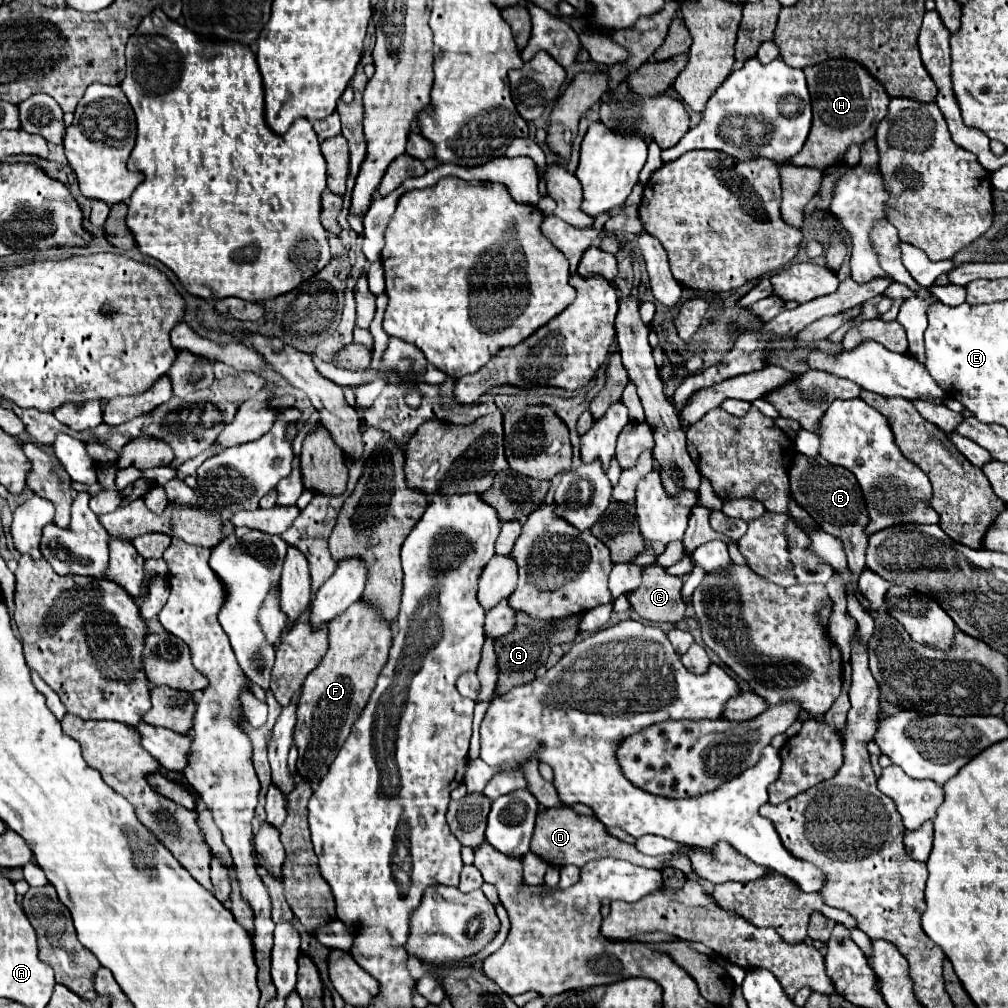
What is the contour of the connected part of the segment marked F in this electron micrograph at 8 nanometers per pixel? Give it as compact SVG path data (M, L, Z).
M357 601L329 625L329 649L321 663L307 675L301 697L297 701L297 723L293 729L293 743L299 749L297 775L311 783L315 789L325 777L339 749L351 733L353 723L359 719L367 705L379 671L387 663L393 631L381 621L379 613L365 601Z

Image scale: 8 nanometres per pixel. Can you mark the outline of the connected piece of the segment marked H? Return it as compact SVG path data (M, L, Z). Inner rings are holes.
M831 59L823 65L813 65L805 69L811 105L813 105L813 125L803 149L789 161L797 167L815 167L819 171L843 159L849 145L861 145L863 141L875 137L879 121L887 115L889 97L883 87L855 61Z

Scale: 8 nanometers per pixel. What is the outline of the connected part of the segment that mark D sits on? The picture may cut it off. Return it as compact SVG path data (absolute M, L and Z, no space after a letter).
M541 807L539 809L535 833L533 833L533 839L531 839L531 851L553 867L565 867L565 865L583 867L587 861L593 861L593 859L615 857L615 859L625 859L625 861L629 861L633 865L639 865L639 867L661 871L663 867L667 867L669 859L673 857L673 855L659 855L659 857L643 855L641 851L637 851L635 845L629 845L629 843L619 841L613 835L609 835L607 827L601 821L597 821L595 817L579 815L569 807L559 807L559 809Z

